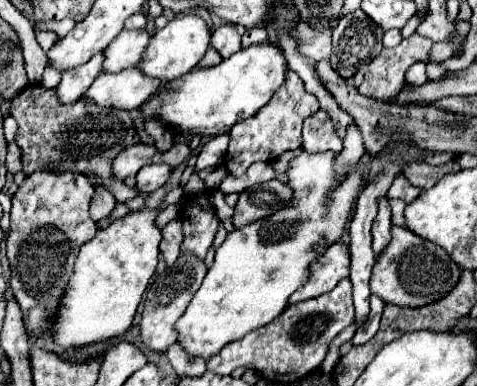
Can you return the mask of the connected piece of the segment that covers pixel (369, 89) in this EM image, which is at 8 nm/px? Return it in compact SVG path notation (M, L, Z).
M412 34L410 38L402 40L396 48L380 54L376 60L368 64L364 74L364 82L358 86L358 92L390 102L396 92L404 86L404 74L414 62L428 62L428 54L432 48L432 40Z

